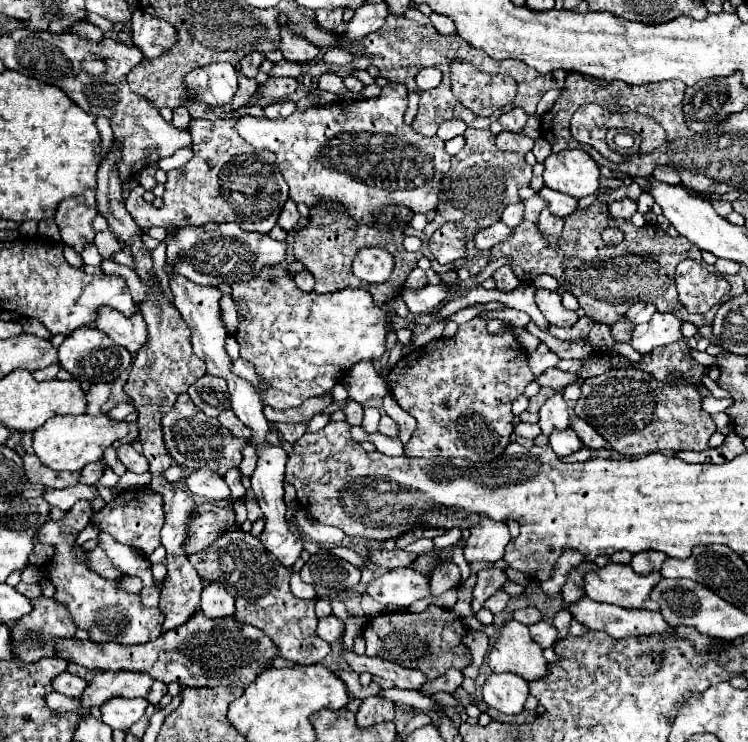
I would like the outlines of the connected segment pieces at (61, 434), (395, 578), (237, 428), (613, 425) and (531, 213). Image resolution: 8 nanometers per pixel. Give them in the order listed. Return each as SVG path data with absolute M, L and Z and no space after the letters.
M54 416L44 426L40 426L32 436L32 448L40 462L52 470L68 470L78 472L86 464L102 458L102 452L112 446L112 442L124 438L128 434L126 422L112 422L108 416Z
M396 568L374 578L366 592L380 604L408 608L412 602L430 596L430 580L412 568Z
M226 408L226 410L218 416L218 422L220 422L224 428L228 428L234 436L240 436L240 438L250 438L248 428L244 428L244 424L240 424L240 422L236 420L236 414L234 414L230 408Z
M610 370L584 380L576 416L592 424L620 456L644 456L658 450L706 450L716 430L710 414L702 412L702 396L694 384L660 384L640 370Z
M534 194L532 198L524 200L524 206L526 206L526 218L534 224L534 218L538 218L538 216L540 216L540 212L548 206L548 202L546 202L544 198L540 198L538 194Z

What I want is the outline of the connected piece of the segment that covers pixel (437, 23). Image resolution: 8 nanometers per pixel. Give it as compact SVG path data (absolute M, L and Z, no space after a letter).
M432 12L432 14L430 14L430 20L432 20L434 28L436 28L440 34L444 34L444 36L448 36L448 34L454 34L454 32L456 32L456 26L452 24L452 20L450 20L448 16L440 16L440 14Z

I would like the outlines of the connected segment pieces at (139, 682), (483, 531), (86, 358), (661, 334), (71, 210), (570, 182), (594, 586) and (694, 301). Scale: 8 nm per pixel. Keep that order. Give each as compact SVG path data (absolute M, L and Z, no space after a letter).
M98 672L88 682L88 686L82 692L82 696L78 698L80 710L88 712L88 710L92 710L96 706L102 706L106 700L116 698L116 696L122 696L122 698L138 698L138 696L142 696L142 698L146 698L148 696L148 688L150 688L152 682L154 680L150 676L146 676L146 674L142 674L142 672L114 672L114 674L112 672Z
M482 514L480 520L470 528L470 538L464 548L464 556L468 562L476 560L496 562L504 556L504 548L508 542L510 542L508 526Z
M88 326L78 328L76 332L66 336L66 340L58 348L58 364L60 368L68 370L74 380L84 384L96 384L96 382L114 382L122 372L130 368L132 356L126 348L112 342L102 330Z
M656 312L656 316L652 316L650 322L636 326L630 346L636 348L640 354L648 354L658 346L670 344L672 340L680 340L680 328L682 320L678 320L674 314Z
M86 190L76 198L66 198L58 204L54 220L60 228L62 242L82 252L94 240L93 220L97 214L95 190Z
M564 150L550 154L544 162L544 182L556 192L576 198L594 194L598 190L598 164L584 150Z
M606 564L604 568L592 570L584 576L584 592L594 602L614 604L620 608L656 610L656 602L648 596L656 580L660 580L660 572L636 576L630 566Z
M684 260L676 268L676 288L688 312L708 312L730 292L730 282L694 260Z

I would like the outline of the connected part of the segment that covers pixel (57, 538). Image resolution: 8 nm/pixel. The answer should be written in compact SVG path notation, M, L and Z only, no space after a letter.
M88 500L76 502L62 520L48 520L36 532L36 542L54 546L54 556L48 564L48 578L56 588L54 600L68 608L76 628L90 634L90 640L100 642L120 642L120 644L144 644L156 640L162 634L164 612L160 608L144 608L140 594L126 592L116 580L106 580L86 564L86 550L76 546L78 534L86 528L92 518L92 508Z

